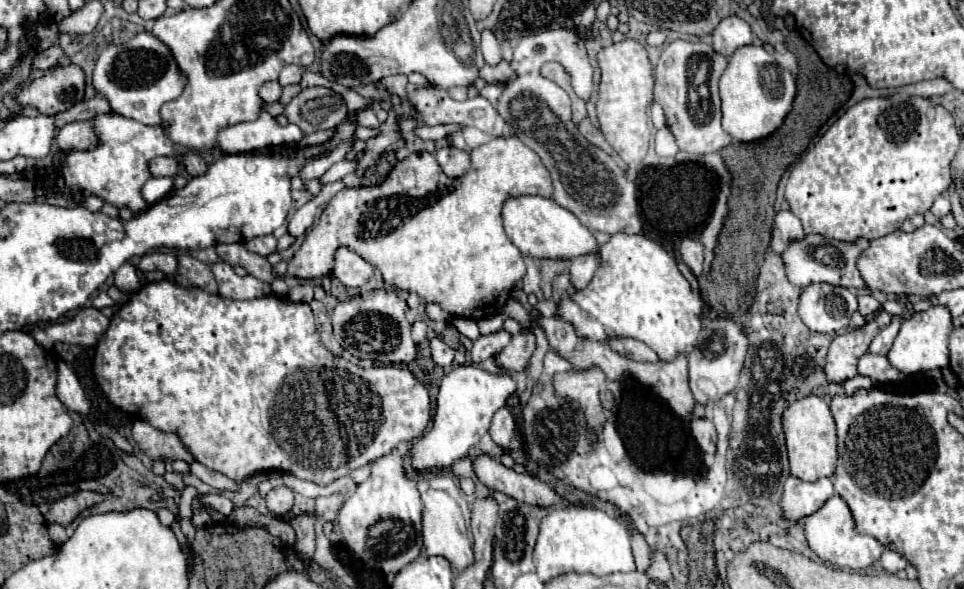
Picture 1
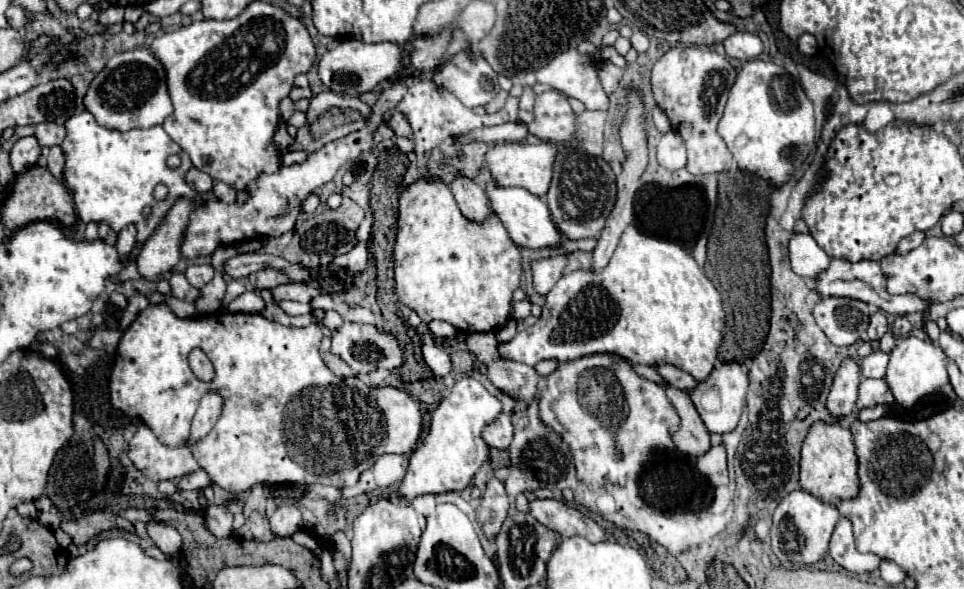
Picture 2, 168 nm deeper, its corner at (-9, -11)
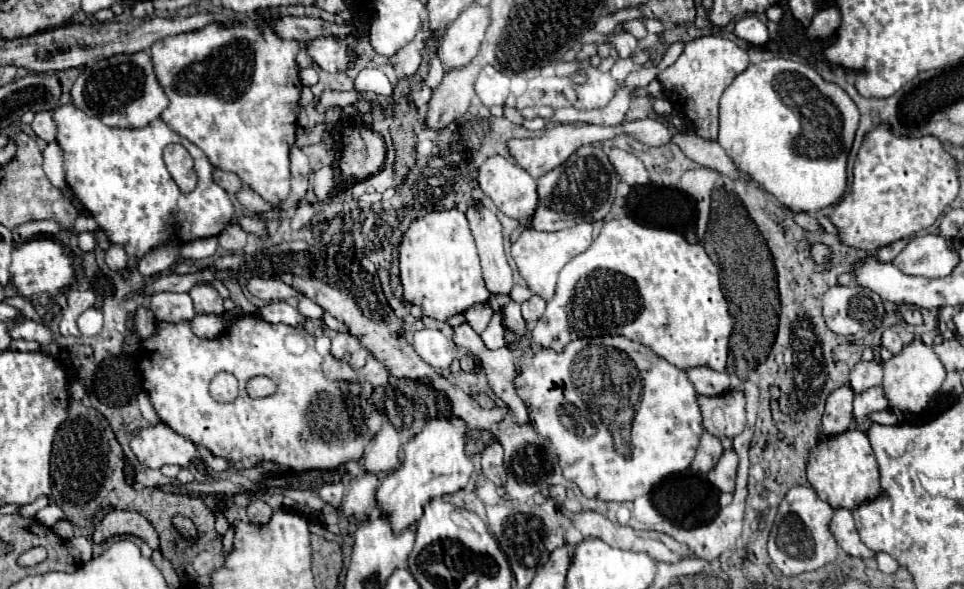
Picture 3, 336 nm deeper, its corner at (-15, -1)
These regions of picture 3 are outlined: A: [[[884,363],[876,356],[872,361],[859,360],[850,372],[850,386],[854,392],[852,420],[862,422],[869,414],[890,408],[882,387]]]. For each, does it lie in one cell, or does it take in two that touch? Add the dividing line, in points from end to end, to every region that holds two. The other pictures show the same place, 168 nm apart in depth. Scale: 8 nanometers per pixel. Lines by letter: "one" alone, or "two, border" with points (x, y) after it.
A: two, border (881, 385), (869, 386), (854, 394)

